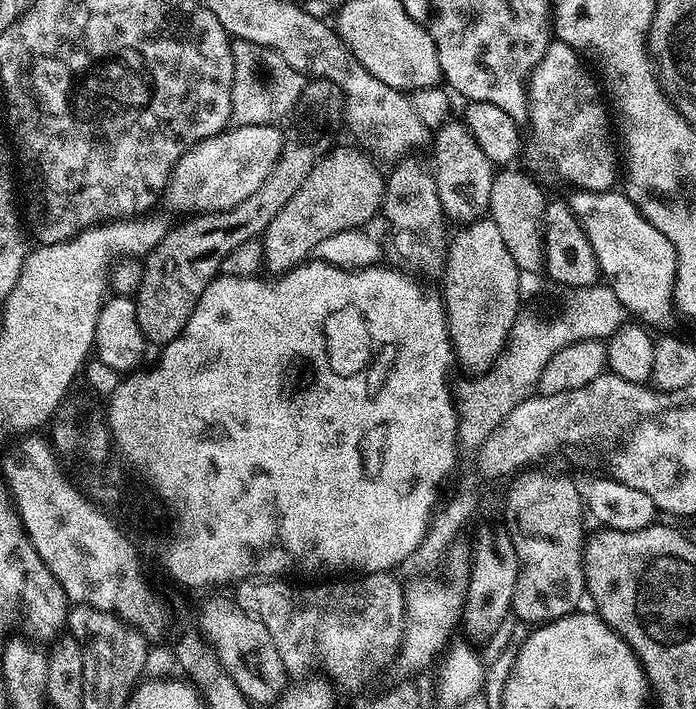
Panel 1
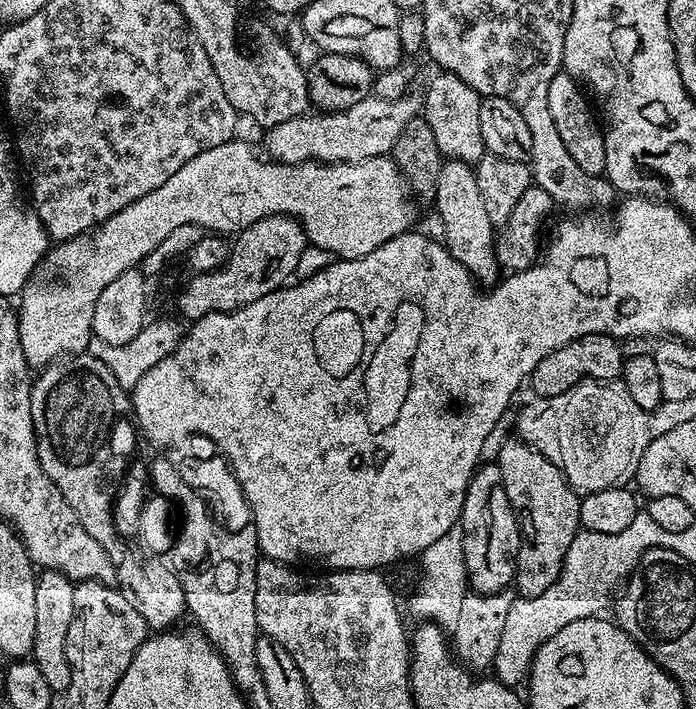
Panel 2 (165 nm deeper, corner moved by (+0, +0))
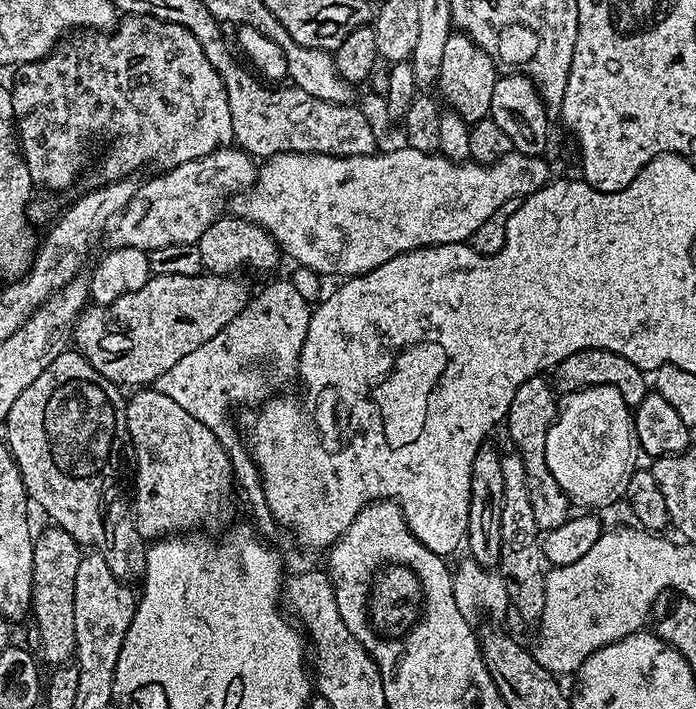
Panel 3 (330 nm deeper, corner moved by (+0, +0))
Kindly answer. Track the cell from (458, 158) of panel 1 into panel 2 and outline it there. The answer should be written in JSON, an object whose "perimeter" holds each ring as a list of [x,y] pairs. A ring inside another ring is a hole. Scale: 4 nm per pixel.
{"perimeter":[[[441,71],[422,92],[422,115],[434,130],[434,142],[444,160],[461,160],[475,166],[486,155],[482,142],[482,121],[479,118],[482,99],[475,88],[471,88],[462,78],[452,72]]]}

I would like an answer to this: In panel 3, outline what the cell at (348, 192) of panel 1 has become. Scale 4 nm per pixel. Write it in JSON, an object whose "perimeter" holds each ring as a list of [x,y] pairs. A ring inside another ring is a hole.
{"perimeter":[[[166,274],[165,276],[149,276],[148,284],[142,290],[134,290],[130,294],[122,294],[109,304],[89,303],[77,317],[72,329],[72,340],[75,351],[85,356],[104,376],[109,385],[136,384],[132,386],[155,385],[160,375],[174,366],[176,362],[195,350],[202,343],[213,338],[224,326],[234,321],[239,312],[245,308],[250,299],[250,291],[242,281],[232,276],[183,276],[182,274]]]}

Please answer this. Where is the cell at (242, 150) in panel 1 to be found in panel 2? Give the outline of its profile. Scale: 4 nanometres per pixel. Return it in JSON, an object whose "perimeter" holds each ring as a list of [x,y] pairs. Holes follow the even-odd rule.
{"perimeter":[[[409,94],[401,100],[382,100],[369,98],[356,100],[349,108],[342,108],[339,112],[327,114],[305,114],[295,116],[281,124],[273,124],[267,129],[268,137],[264,144],[268,147],[267,155],[281,164],[307,164],[319,162],[321,164],[360,164],[375,156],[388,156],[391,153],[394,142],[398,142],[398,134],[418,115],[422,108],[422,100],[419,95]]]}

